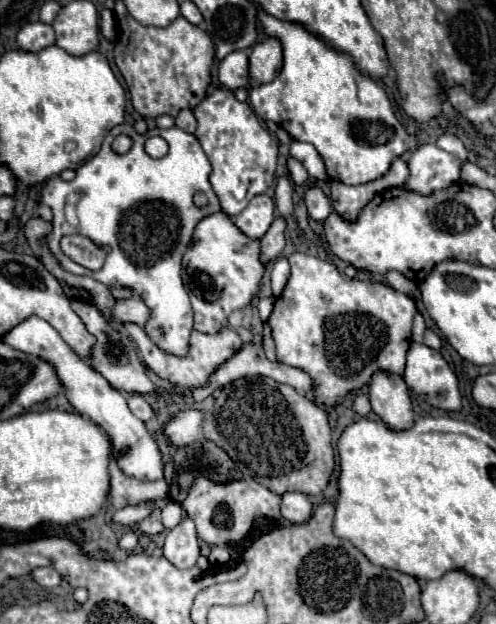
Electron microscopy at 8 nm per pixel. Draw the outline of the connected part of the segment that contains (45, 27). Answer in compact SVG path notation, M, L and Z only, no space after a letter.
M34 21L34 23L26 23L20 31L18 31L18 47L24 51L42 51L48 45L54 45L54 29L48 23L42 21Z

